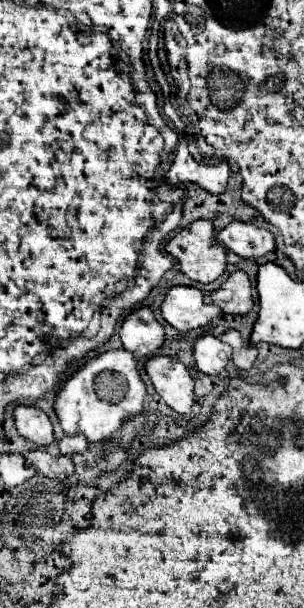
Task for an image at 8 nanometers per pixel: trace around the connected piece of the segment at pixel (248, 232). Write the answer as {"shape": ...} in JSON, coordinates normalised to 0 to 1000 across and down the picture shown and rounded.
{"shape":[[[763,363],[717,383],[717,396],[789,423],[862,423],[901,413],[901,387],[829,367]]]}

